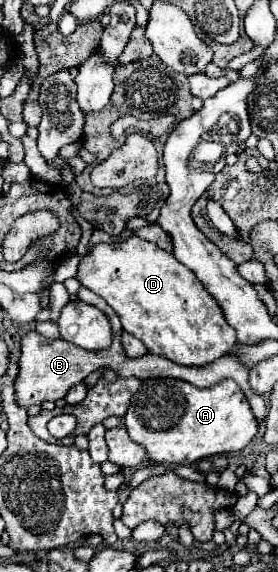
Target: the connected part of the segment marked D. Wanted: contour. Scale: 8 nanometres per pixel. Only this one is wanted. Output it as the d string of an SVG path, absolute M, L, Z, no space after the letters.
M131 236L123 242L97 244L89 254L81 258L77 278L85 288L101 296L117 312L123 330L139 338L151 354L165 356L183 366L205 366L225 356L237 342L235 330L223 318L223 310L219 308L215 298L201 286L197 276L171 252L157 248L157 244L153 242Z

